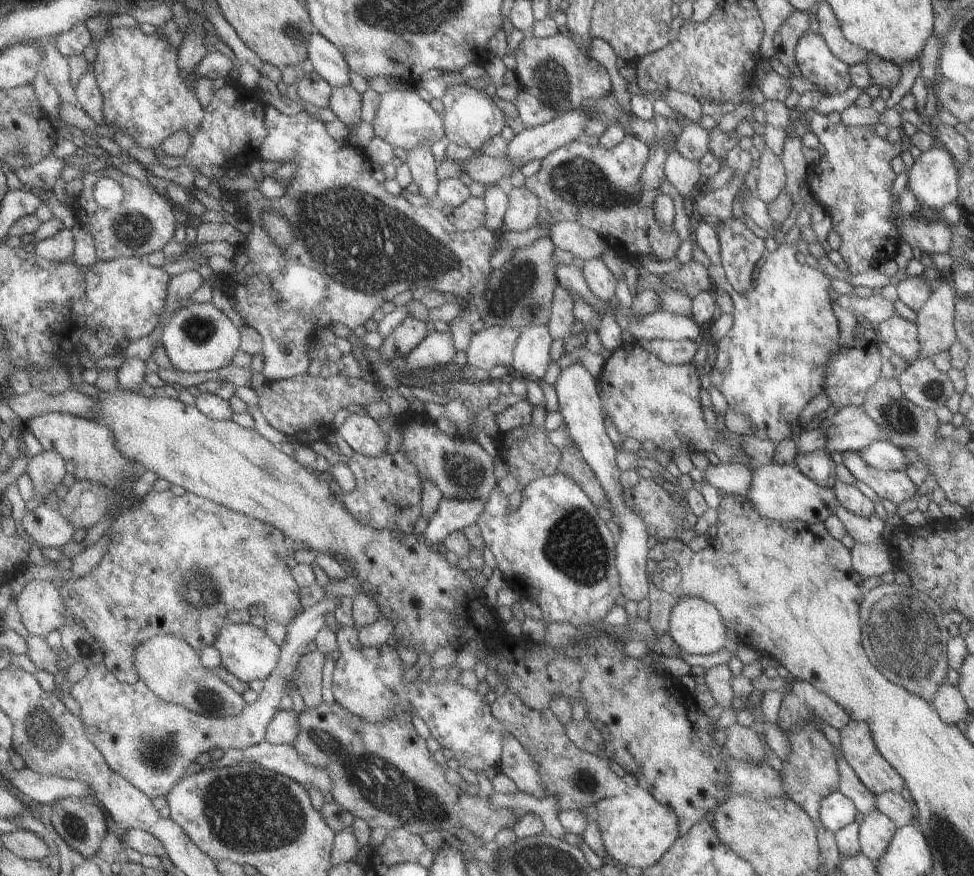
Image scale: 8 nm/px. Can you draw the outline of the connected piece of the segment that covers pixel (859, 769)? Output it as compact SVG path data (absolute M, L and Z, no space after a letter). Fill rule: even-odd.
M851 720L839 733L845 761L871 793L906 792L905 780L878 752L864 721Z

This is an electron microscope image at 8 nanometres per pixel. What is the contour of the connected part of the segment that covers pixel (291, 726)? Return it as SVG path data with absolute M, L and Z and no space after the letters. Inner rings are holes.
M294 709L277 711L265 740L277 745L294 745L302 732L302 713Z

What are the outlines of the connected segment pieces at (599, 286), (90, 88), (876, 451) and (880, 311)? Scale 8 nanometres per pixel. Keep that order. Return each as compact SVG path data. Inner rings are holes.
M599 257L587 259L581 267L582 274L595 297L610 301L615 296L617 280Z
M90 69L76 88L80 106L87 110L101 127L105 127L105 96L95 69Z
M874 441L858 451L871 466L885 471L904 471L910 464L901 448L896 448L888 441Z
M879 293L871 297L857 297L856 295L840 295L837 304L848 312L859 312L866 316L866 322L879 322L896 315L894 302L884 300Z

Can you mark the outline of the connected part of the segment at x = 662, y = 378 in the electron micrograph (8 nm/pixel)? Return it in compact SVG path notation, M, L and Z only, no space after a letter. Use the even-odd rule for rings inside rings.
M635 342L623 343L605 360L599 383L602 385L603 411L610 416L611 426L622 438L632 437L643 443L650 440L660 452L714 452L722 463L742 463L750 467L747 454L741 449L742 439L726 428L716 432L708 428L700 403L700 376L706 367L696 367L692 361L679 365L663 363ZM728 433L728 434L726 434Z

